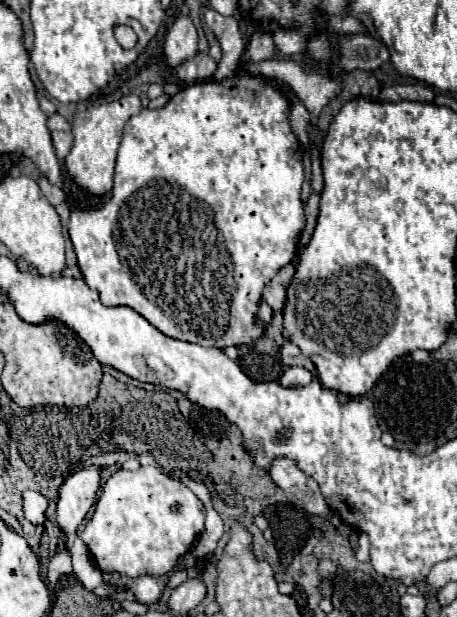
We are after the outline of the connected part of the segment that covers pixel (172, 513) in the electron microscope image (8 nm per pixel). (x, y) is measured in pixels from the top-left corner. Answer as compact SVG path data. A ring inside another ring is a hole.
M140 467L138 471L120 469L106 481L102 495L94 507L94 515L86 523L80 537L92 553L96 565L106 573L120 573L124 577L166 575L202 533L204 519L204 503L180 481L170 479L160 467Z

